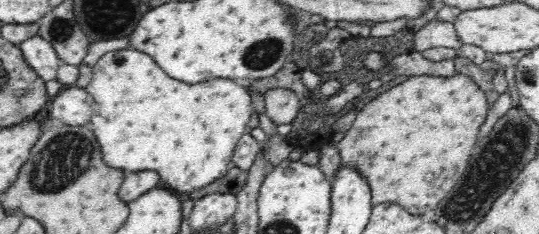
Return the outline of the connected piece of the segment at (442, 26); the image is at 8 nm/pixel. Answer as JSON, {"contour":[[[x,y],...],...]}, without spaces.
{"contour":[[[429,21],[420,30],[414,33],[412,49],[423,53],[426,49],[446,47],[454,49],[456,56],[461,55],[463,41],[458,37],[452,23]]]}

